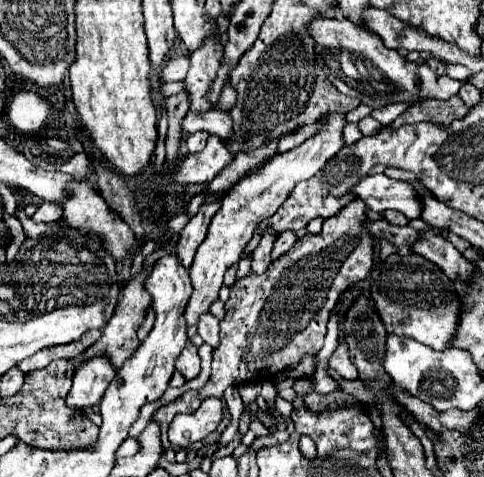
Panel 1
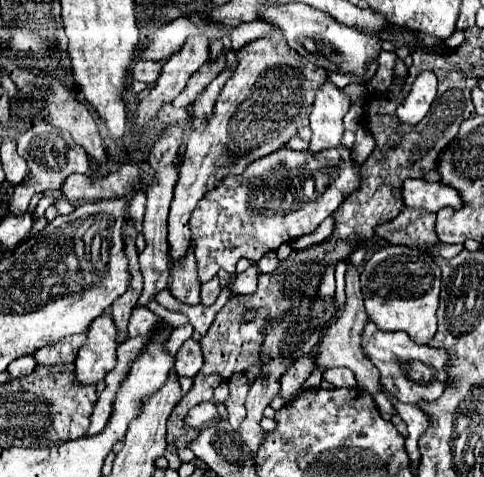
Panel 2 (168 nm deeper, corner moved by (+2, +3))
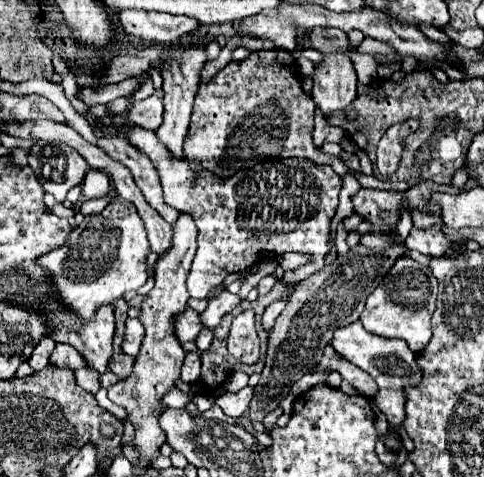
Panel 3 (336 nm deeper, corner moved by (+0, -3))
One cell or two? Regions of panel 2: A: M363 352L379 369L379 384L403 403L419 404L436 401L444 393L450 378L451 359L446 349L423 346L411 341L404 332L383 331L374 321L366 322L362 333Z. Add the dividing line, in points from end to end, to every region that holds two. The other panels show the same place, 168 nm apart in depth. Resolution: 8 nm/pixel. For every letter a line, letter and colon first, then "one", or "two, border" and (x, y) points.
A: one

